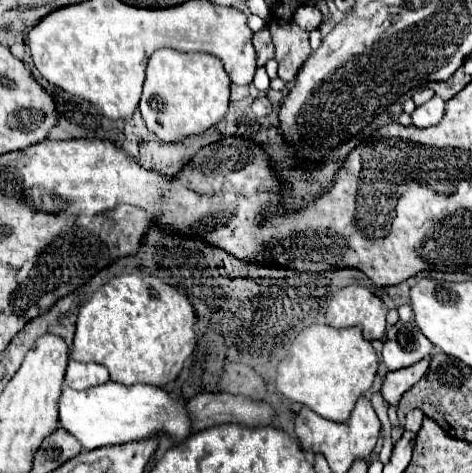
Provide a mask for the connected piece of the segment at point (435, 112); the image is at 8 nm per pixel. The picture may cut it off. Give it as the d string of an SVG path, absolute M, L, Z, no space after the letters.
M433 96L427 104L419 106L411 114L411 118L413 118L413 124L417 128L429 128L429 126L439 124L441 118L443 118L443 114L445 114L445 102L439 96Z

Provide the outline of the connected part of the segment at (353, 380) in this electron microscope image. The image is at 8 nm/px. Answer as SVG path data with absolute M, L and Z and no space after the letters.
M311 324L305 330L301 330L295 340L291 342L287 354L283 360L277 364L277 378L275 378L275 388L289 400L299 402L319 416L333 420L333 422L345 422L357 402L359 396L363 396L377 374L377 354L371 346L369 340L361 336L361 328L331 328L327 324Z

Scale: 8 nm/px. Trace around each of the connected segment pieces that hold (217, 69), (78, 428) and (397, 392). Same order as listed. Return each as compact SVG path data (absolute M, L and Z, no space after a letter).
M159 48L147 62L139 110L147 128L159 140L177 142L205 132L227 114L229 84L231 80L219 58L211 54L183 54L171 48Z
M107 382L89 390L65 386L59 398L59 424L71 432L85 450L143 440L159 432L167 432L175 442L183 442L191 430L185 404L173 400L165 390L147 384L125 386L117 382Z
M423 358L421 362L415 362L409 368L401 368L397 372L389 372L385 382L383 382L383 386L381 386L383 398L389 404L397 406L399 398L403 396L403 392L407 392L413 384L417 384L425 376L425 372L429 368L429 362L431 362L431 358Z

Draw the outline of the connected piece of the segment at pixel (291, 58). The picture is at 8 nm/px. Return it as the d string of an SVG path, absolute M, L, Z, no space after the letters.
M271 20L269 32L275 44L275 60L279 64L279 78L285 82L293 82L297 74L297 66L311 54L309 32L299 28L293 20Z

